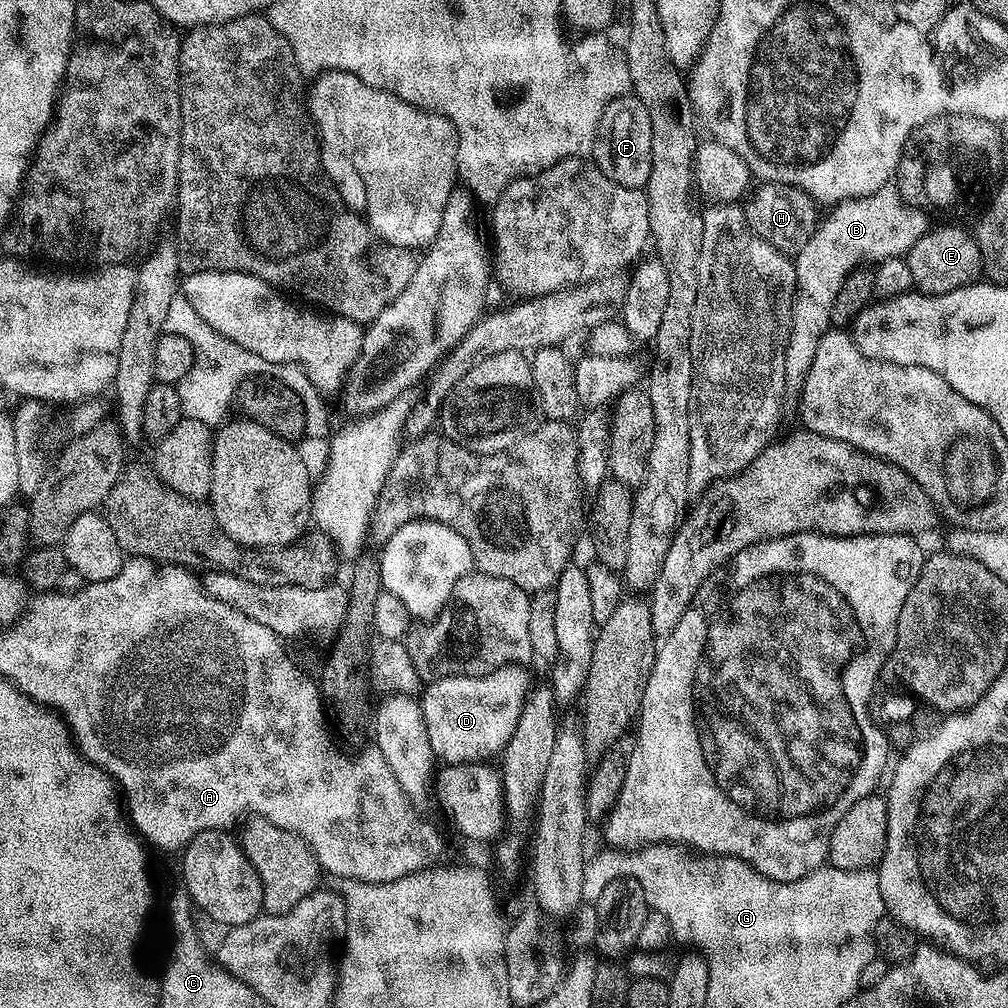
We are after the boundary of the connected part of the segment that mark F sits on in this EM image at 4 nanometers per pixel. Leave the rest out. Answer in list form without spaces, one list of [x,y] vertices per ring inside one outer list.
[[[634,94],[619,96],[606,106],[596,131],[596,145],[591,155],[597,168],[618,186],[647,189],[652,165],[652,123],[646,106]]]

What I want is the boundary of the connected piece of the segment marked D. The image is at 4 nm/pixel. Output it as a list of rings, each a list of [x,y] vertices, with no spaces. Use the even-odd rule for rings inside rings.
[[[509,666],[485,676],[442,676],[439,680],[431,681],[423,689],[418,701],[425,716],[426,731],[437,761],[447,764],[468,764],[488,758],[491,752],[503,751],[514,734],[514,726],[518,726],[524,699],[530,691],[528,676],[524,671],[523,667]]]

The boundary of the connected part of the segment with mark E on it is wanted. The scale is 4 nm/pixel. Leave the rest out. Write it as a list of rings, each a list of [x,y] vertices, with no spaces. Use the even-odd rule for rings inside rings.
[[[933,227],[908,252],[906,257],[910,266],[912,283],[925,296],[950,294],[950,290],[964,288],[967,284],[977,283],[982,276],[980,251],[976,237],[964,228]]]

